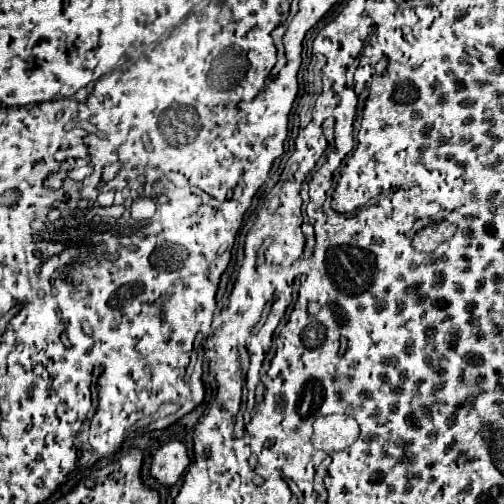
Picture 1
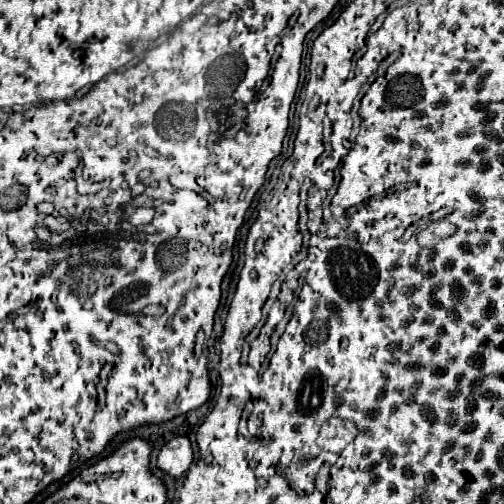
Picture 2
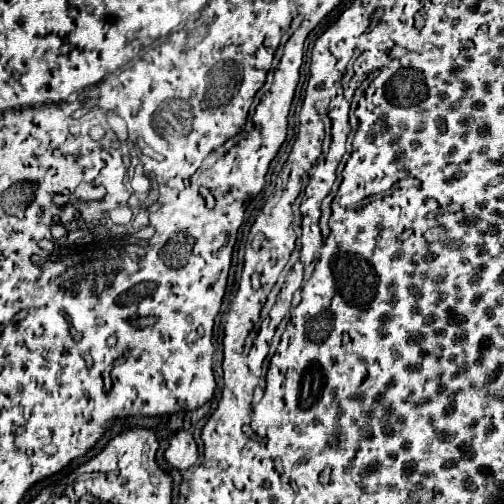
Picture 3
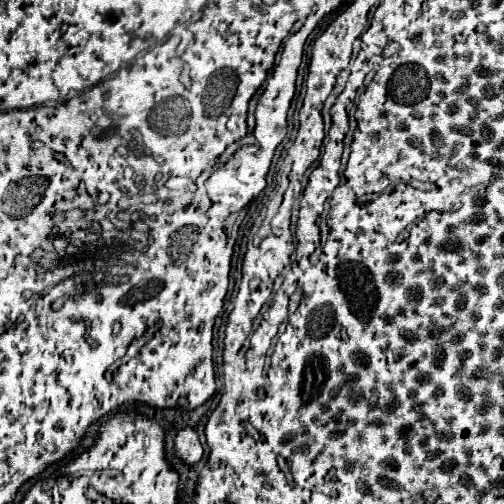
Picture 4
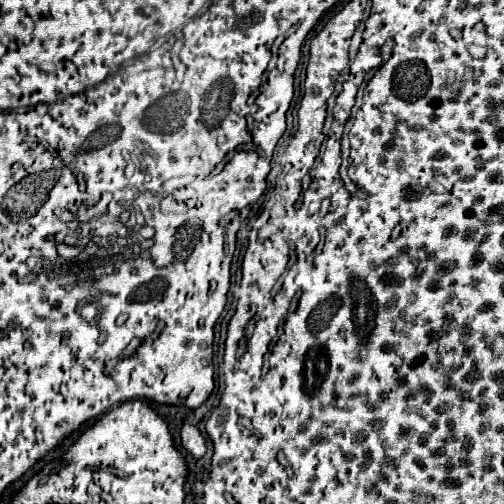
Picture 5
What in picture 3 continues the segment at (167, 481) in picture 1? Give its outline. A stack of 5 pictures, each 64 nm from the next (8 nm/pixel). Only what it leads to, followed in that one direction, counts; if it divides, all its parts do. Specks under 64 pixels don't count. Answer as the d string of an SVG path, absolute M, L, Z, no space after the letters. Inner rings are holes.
M178 432L170 438L168 448L164 450L164 460L176 470L188 470L198 460L198 448L190 432Z

